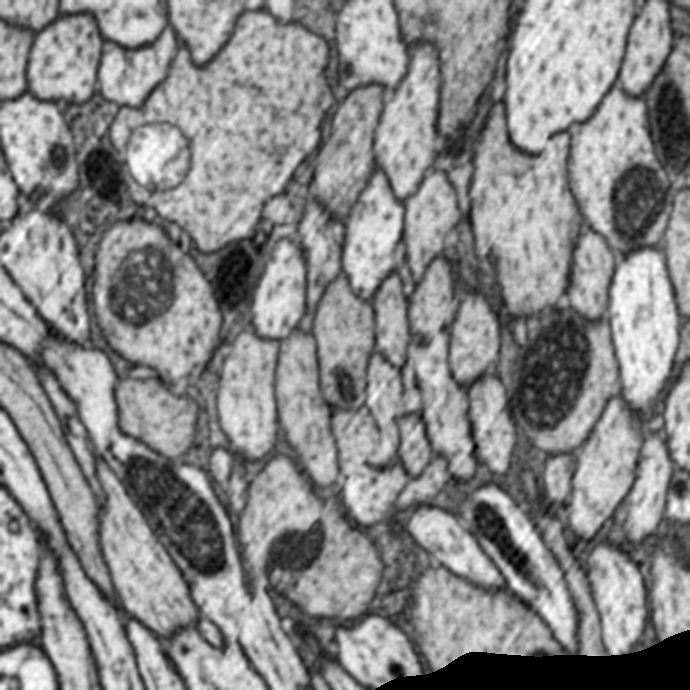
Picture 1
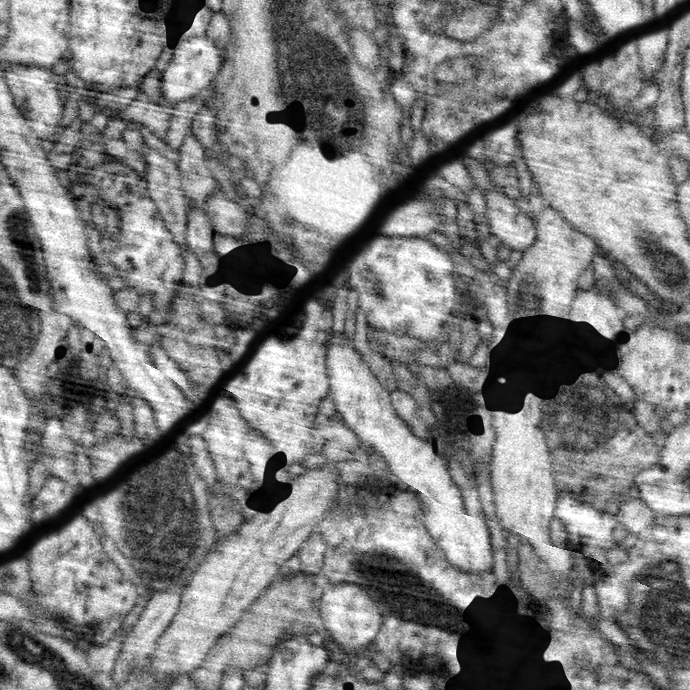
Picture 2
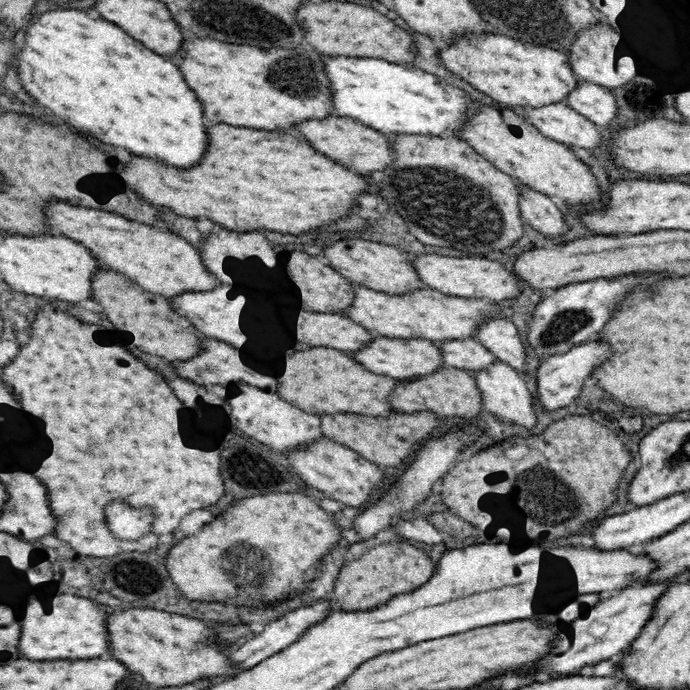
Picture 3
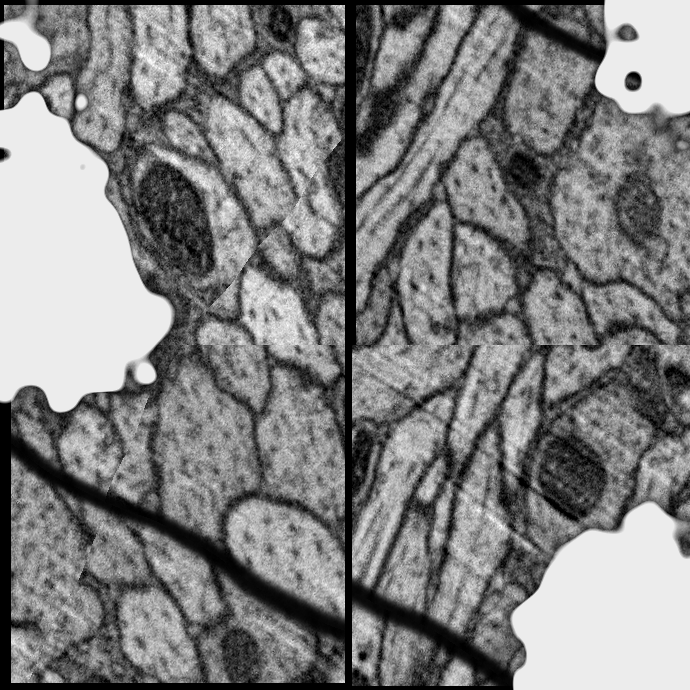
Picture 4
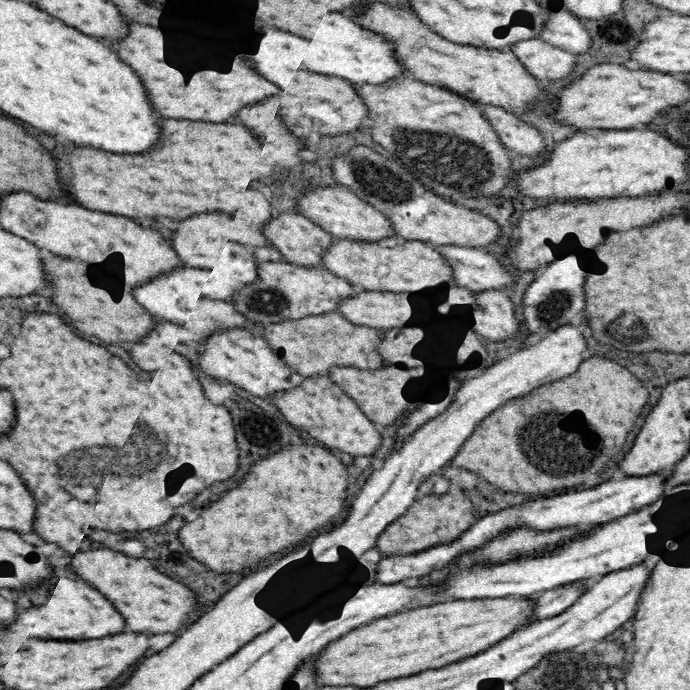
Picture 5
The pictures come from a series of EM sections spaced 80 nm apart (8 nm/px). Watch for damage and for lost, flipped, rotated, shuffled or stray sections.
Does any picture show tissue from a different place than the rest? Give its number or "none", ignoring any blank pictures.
2

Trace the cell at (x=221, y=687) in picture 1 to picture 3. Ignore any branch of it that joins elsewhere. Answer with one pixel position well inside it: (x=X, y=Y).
(x=606, y=631)

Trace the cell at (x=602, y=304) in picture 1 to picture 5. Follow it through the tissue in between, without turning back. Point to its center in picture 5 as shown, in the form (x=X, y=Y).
(x=308, y=102)

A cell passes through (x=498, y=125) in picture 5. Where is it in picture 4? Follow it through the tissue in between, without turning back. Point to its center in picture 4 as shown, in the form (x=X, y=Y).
(x=181, y=131)

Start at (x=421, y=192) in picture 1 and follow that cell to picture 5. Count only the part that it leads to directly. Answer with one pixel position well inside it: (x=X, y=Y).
(x=217, y=242)

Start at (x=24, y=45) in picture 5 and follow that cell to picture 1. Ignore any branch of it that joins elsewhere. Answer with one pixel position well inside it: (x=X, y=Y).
(x=567, y=36)

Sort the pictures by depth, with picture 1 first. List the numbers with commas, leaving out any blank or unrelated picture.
1, 3, 4, 5

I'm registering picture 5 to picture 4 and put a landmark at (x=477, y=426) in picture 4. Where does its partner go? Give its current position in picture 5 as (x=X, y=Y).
(x=624, y=536)

